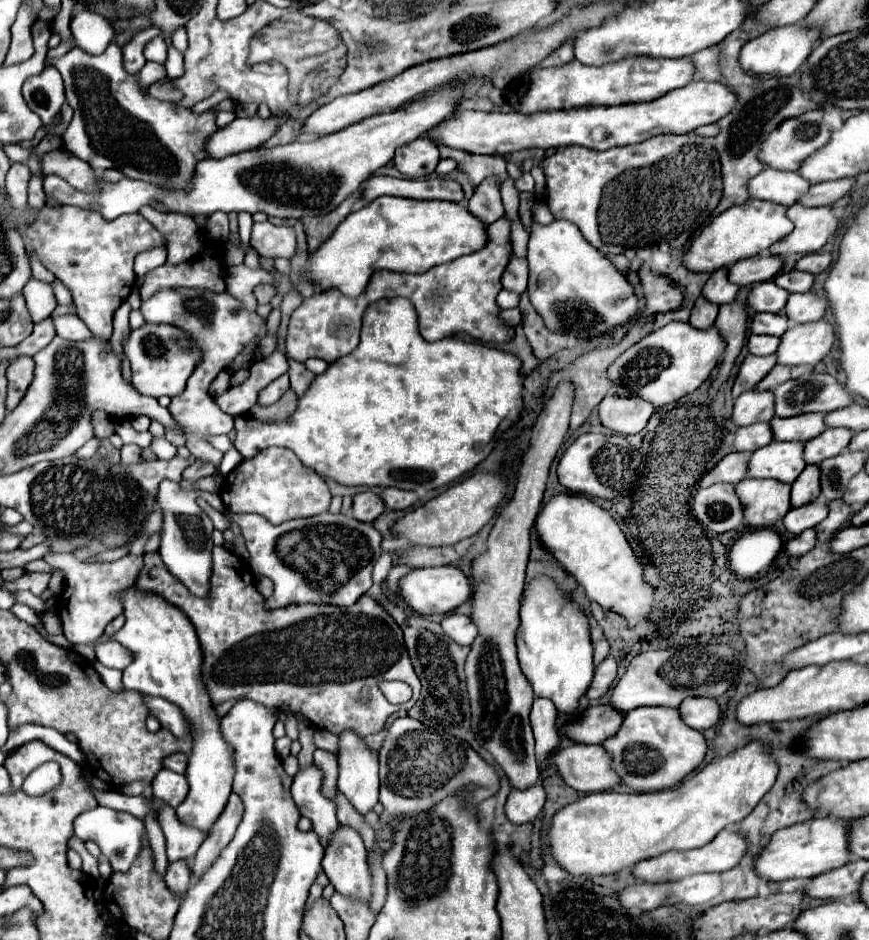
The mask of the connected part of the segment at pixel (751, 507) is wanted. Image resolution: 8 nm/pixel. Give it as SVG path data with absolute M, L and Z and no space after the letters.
M744 478L736 484L744 508L744 524L750 528L768 528L790 510L790 484L778 480Z

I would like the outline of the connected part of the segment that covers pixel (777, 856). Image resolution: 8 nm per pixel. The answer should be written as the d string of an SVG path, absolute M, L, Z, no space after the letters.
M826 816L826 818L810 818L802 824L778 830L772 834L766 848L758 854L752 868L760 878L768 882L782 882L790 878L814 878L822 872L834 870L842 864L848 864L850 860L848 828L850 822Z

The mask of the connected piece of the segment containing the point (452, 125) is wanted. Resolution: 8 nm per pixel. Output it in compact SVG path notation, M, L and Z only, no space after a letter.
M690 82L682 88L670 90L662 98L656 98L654 102L642 102L642 104L622 104L622 106L590 106L590 108L576 108L576 110L552 110L552 112L538 112L538 114L520 114L520 112L478 112L478 110L466 110L460 114L450 116L448 120L440 122L432 132L428 132L430 138L434 138L436 144L446 144L458 150L466 150L472 154L510 154L524 148L560 148L560 146L586 146L592 150L608 150L612 146L626 146L626 144L638 144L642 140L648 140L658 134L688 134L704 124L714 124L722 116L734 108L736 96L730 88L726 88L720 82Z

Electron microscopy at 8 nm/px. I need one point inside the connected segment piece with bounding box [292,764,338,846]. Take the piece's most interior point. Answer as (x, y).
(307, 789)

